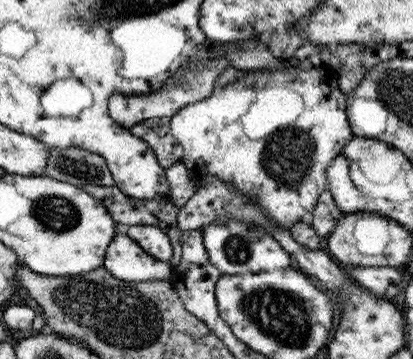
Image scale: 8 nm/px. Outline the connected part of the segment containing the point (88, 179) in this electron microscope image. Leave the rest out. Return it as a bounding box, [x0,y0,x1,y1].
[42,146,114,187]

